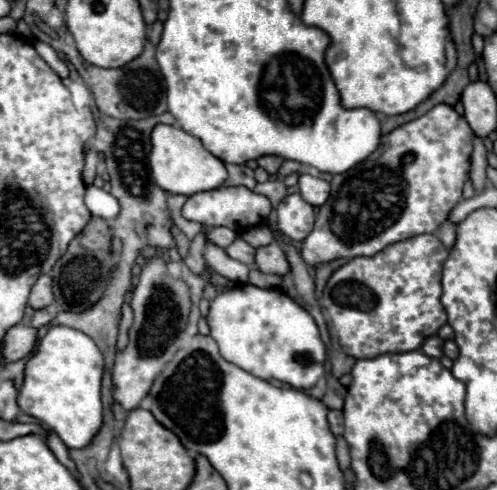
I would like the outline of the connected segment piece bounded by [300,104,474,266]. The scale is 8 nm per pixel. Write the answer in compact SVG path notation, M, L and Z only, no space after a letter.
M438 104L424 116L404 126L398 126L390 134L382 136L376 152L372 152L364 162L350 168L348 172L336 174L332 178L330 196L320 206L314 230L306 236L302 244L300 254L304 262L310 266L318 266L336 258L374 256L388 244L418 234L434 234L462 198L462 186L470 172L468 158L472 154L472 136L474 134L468 122L458 116L456 110L448 104Z

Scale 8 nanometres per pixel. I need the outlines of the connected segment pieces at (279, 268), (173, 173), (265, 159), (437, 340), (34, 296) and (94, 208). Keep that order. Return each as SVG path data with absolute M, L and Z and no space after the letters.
M268 244L256 250L256 268L266 274L278 274L284 276L288 272L288 260L284 256L284 250L280 244Z
M158 124L154 128L154 132L152 132L152 152L150 152L148 162L150 162L150 168L152 168L154 182L170 194L192 196L196 192L214 190L228 178L224 162L218 160L216 156L212 156L208 150L204 150L204 146L198 138L190 136L188 132L184 132L176 126L168 126L168 124Z
M262 156L262 158L258 158L258 166L264 168L270 174L270 178L276 178L278 168L282 166L282 162L284 160L280 156Z
M430 336L424 346L422 346L422 352L430 358L440 358L442 356L442 346L444 346L444 340L440 336Z
M42 274L38 278L38 282L34 284L32 292L30 292L30 300L28 304L34 308L34 310L40 310L40 308L46 308L54 302L54 294L52 294L52 278L48 274Z
M94 184L86 186L86 206L92 212L92 216L100 216L104 220L112 220L120 212L118 200L102 188L96 188Z

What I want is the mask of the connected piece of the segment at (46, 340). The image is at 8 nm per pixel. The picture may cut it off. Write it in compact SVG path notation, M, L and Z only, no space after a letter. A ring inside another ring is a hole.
M54 326L38 342L36 352L26 364L26 378L18 394L18 404L56 432L68 448L84 448L102 426L102 372L104 358L90 336L74 328Z

